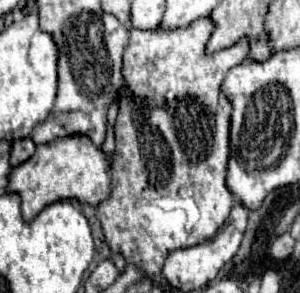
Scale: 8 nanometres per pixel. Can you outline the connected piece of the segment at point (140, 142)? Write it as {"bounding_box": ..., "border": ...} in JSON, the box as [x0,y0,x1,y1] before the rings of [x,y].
{"bounding_box":[96,18,248,276],"border":[[[200,18],[182,30],[132,30],[130,44],[124,50],[122,74],[128,96],[120,102],[114,128],[116,152],[112,164],[112,192],[98,206],[96,218],[102,224],[110,250],[122,254],[128,264],[136,264],[144,276],[160,276],[170,252],[212,238],[226,222],[234,204],[234,196],[226,190],[230,102],[222,98],[220,84],[232,66],[248,58],[248,38],[242,38],[232,48],[206,54],[204,46],[210,38],[210,30],[214,30],[210,18]]]}

